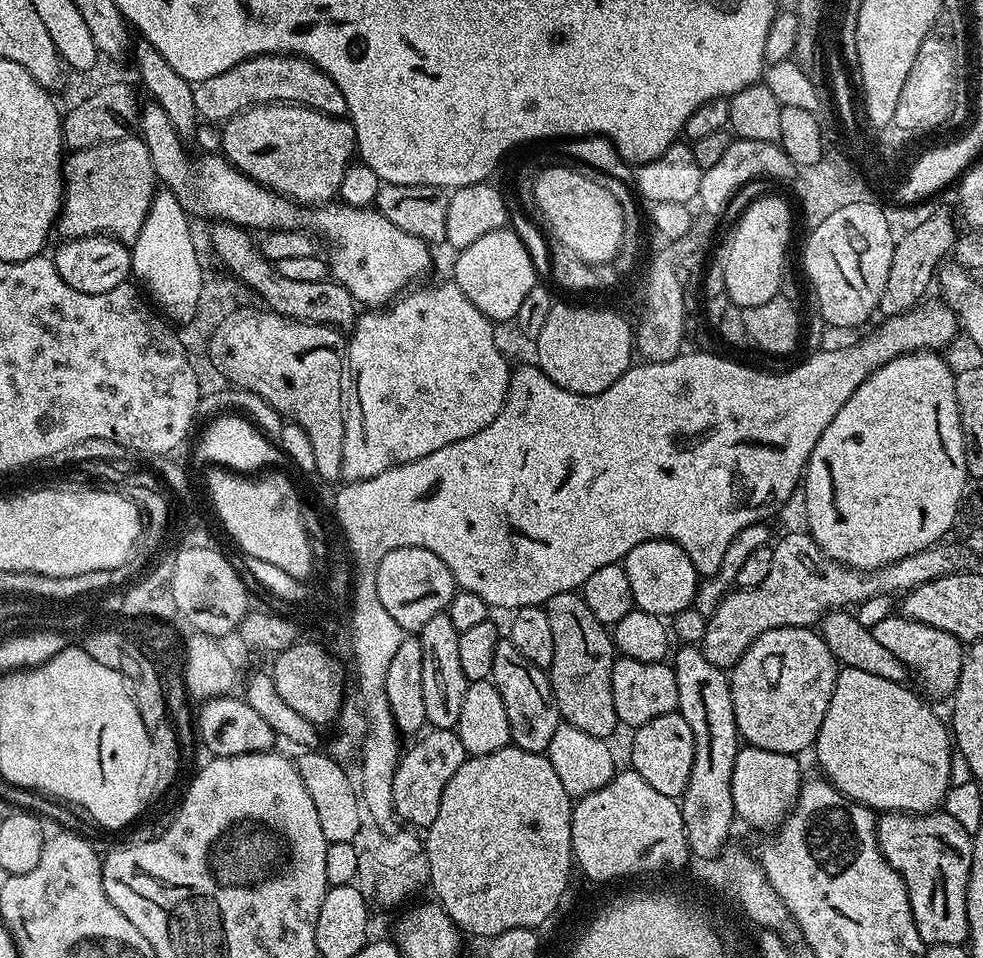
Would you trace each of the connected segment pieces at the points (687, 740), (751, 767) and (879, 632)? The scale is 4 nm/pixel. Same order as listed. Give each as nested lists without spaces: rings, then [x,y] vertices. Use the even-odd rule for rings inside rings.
[[[679,711],[662,714],[635,729],[631,735],[631,771],[646,778],[646,782],[650,782],[650,786],[661,794],[677,798],[683,796],[686,782],[690,782],[690,766],[694,766],[694,734],[686,718],[682,718]]]
[[[752,745],[741,747],[735,756],[731,778],[731,798],[737,817],[756,828],[779,827],[800,792],[802,775],[798,761],[796,756],[778,754]]]
[[[899,614],[882,618],[882,622],[878,622],[878,626],[871,629],[874,638],[878,638],[878,643],[886,646],[886,650],[890,650],[890,654],[894,654],[898,662],[906,665],[914,680],[916,676],[917,682],[925,688],[923,691],[929,697],[951,697],[953,690],[958,686],[958,674],[962,674],[962,662],[966,651],[965,645],[958,638],[954,638],[954,634],[946,634],[946,630],[926,626]]]

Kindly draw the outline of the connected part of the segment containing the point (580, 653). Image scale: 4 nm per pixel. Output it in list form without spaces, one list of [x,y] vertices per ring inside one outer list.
[[[579,591],[554,594],[554,598],[550,598],[543,605],[543,610],[550,618],[550,631],[554,638],[554,662],[546,671],[548,681],[552,683],[552,693],[560,711],[560,719],[570,726],[578,726],[578,730],[594,738],[608,740],[611,732],[618,728],[612,689],[612,666],[618,659],[613,633],[602,622],[598,622],[598,618],[594,618],[590,606],[586,606]]]

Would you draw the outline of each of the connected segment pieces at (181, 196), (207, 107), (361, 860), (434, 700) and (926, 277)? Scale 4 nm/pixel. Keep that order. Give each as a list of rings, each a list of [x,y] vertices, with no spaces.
[[[155,102],[141,107],[138,112],[138,132],[146,142],[146,150],[150,150],[150,162],[156,171],[156,179],[167,191],[172,192],[178,198],[178,202],[184,211],[196,216],[212,216],[213,221],[224,221],[236,224],[247,230],[296,230],[304,229],[315,234],[321,241],[333,240],[336,249],[326,256],[330,265],[331,279],[341,284],[352,295],[357,305],[367,306],[376,310],[381,306],[387,306],[397,299],[405,290],[411,289],[432,268],[433,249],[422,238],[414,238],[414,234],[406,234],[406,230],[394,226],[390,218],[376,211],[375,207],[355,208],[343,202],[329,202],[319,206],[301,206],[295,200],[288,200],[272,192],[258,181],[251,180],[246,174],[242,174],[226,159],[223,154],[216,156],[191,156],[184,149],[185,141],[180,138],[170,122],[162,106]]]
[[[273,54],[270,56],[255,56],[244,60],[238,66],[226,70],[226,74],[216,74],[214,78],[199,81],[193,87],[194,106],[201,121],[209,120],[217,126],[237,116],[245,108],[256,108],[259,104],[301,104],[304,108],[313,108],[327,116],[347,117],[348,107],[342,90],[338,90],[338,82],[330,78],[328,72],[322,71],[313,60],[305,60],[299,54]]]
[[[404,831],[408,832],[398,832],[376,844],[360,848],[355,883],[371,907],[396,906],[420,888],[426,888],[429,883],[429,860],[423,841],[415,831]]]
[[[447,611],[437,614],[422,626],[418,639],[422,646],[422,698],[426,701],[426,718],[432,728],[455,729],[462,714],[462,701],[466,698],[469,680],[462,674],[462,661],[458,655],[459,630],[450,622]]]
[[[936,212],[925,218],[921,224],[916,224],[904,237],[896,240],[894,258],[890,258],[890,275],[886,278],[886,290],[882,290],[882,298],[878,309],[881,317],[897,316],[909,312],[929,295],[928,287],[933,287],[940,259],[951,253],[956,246],[958,229],[957,221],[944,212]]]

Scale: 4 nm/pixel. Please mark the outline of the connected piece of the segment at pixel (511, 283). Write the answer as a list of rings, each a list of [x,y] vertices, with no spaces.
[[[505,226],[498,230],[490,230],[490,234],[486,234],[483,238],[478,238],[478,242],[474,242],[471,246],[459,249],[455,253],[456,265],[453,266],[454,283],[460,287],[462,294],[466,294],[466,298],[470,298],[470,302],[474,302],[474,306],[478,306],[478,310],[482,310],[482,314],[486,319],[499,322],[499,320],[515,321],[518,314],[518,306],[522,306],[526,294],[530,294],[530,290],[538,283],[536,276],[536,264],[532,261],[532,256],[528,253],[528,248],[524,245],[524,240],[516,232],[511,232],[511,227]]]

